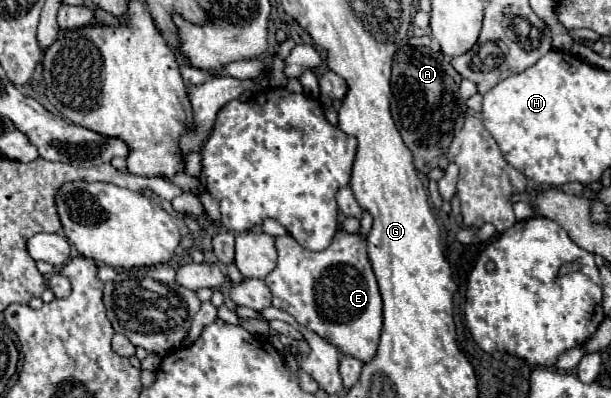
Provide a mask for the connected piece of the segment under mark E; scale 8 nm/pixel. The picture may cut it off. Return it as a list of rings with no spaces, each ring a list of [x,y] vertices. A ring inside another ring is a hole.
[[[339,227],[325,251],[309,251],[291,235],[277,237],[275,245],[279,261],[275,271],[265,277],[265,283],[273,293],[273,307],[293,315],[299,325],[333,343],[341,353],[363,363],[371,361],[377,353],[383,327],[383,305],[367,257],[367,241],[359,233],[351,235]]]

